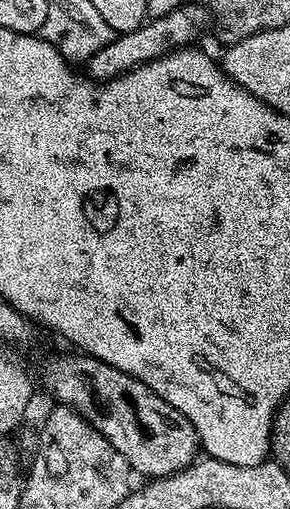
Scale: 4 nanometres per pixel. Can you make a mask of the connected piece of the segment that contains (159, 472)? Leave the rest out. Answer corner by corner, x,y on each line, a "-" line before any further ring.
77,351
68,352
62,357
49,357
42,363
41,381
45,384
46,391
54,397
57,405
69,406
88,425
94,425
95,428
100,429
101,434
107,439
107,443
111,443
111,447
115,447
115,451
119,451
119,455
123,455
123,459
127,459
130,470
134,474
142,473
145,479
169,477
198,460
199,442
195,427
182,413
175,411
175,407
171,407
171,403
159,399
159,395
155,395
155,391
151,391
151,387
139,383
139,379
135,379
99,359
82,355

